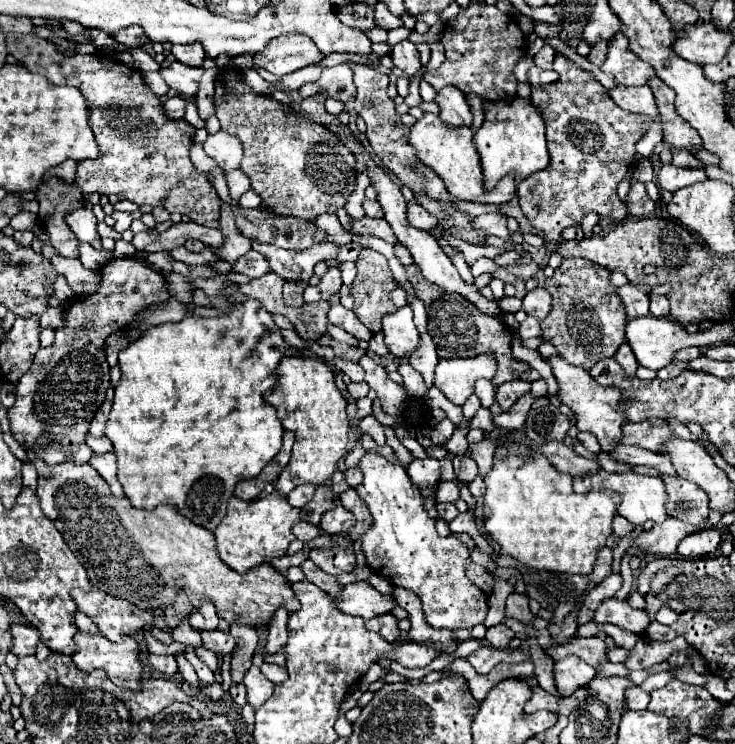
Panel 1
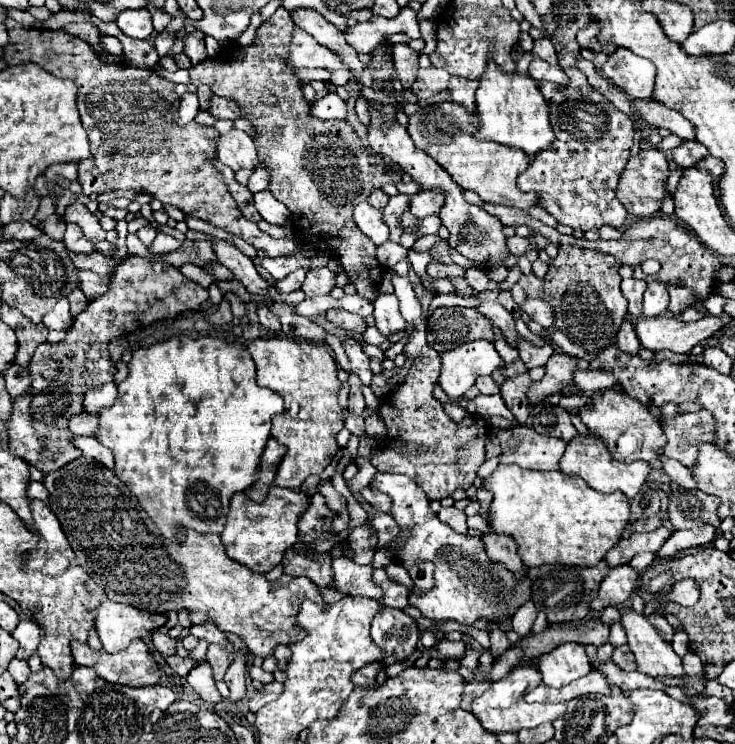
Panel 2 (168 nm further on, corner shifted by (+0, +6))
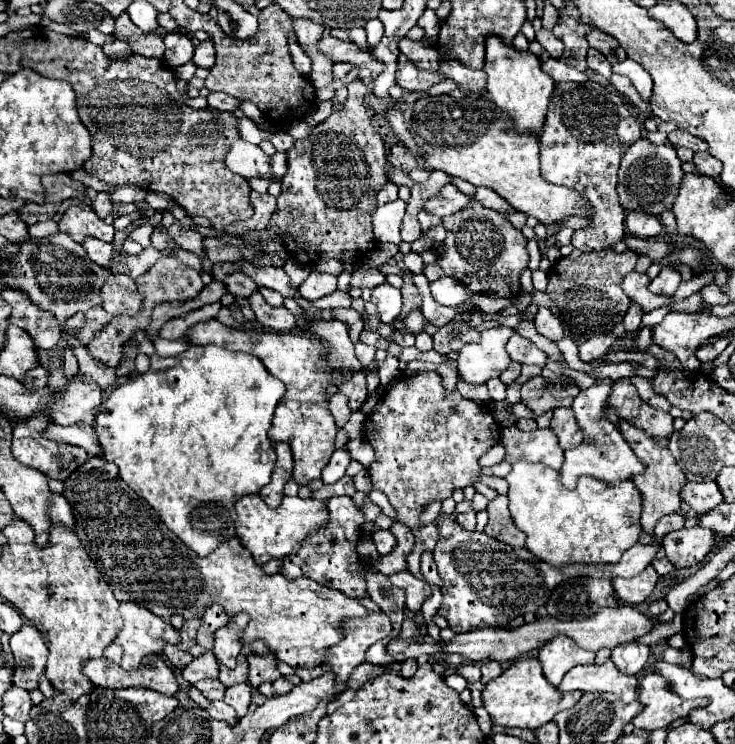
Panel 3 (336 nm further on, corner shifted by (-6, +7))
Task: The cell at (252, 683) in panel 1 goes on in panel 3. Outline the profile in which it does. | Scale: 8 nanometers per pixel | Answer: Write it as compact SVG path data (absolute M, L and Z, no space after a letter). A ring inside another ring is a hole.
M266 651L264 655L250 653L248 663L250 663L250 685L254 689L258 689L266 681L274 683L280 677L278 661L276 661L276 657L272 657L272 651Z

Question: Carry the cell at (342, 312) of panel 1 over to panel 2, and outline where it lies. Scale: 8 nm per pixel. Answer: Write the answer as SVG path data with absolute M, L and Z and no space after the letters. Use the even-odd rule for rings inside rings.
M328 310L326 316L328 316L328 320L330 320L334 326L338 326L338 328L342 328L342 330L346 330L346 332L364 334L364 330L366 330L366 322L364 322L364 318L358 316L358 314L350 314L350 312L346 312L346 310Z

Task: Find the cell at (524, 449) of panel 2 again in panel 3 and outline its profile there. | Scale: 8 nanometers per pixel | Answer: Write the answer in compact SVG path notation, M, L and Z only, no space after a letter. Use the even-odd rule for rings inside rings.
M518 427L502 429L500 443L506 447L506 461L530 461L544 463L552 469L560 469L564 463L564 449L550 429L536 429L530 433L520 431Z

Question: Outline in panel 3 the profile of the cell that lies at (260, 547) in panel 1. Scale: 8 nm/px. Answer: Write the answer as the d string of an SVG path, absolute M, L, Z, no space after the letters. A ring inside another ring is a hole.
M246 495L236 503L236 537L242 545L252 553L258 565L268 563L270 559L282 559L296 551L306 537L310 537L318 527L328 523L326 503L316 499L300 499L300 497L284 497L278 509L268 507L262 497Z

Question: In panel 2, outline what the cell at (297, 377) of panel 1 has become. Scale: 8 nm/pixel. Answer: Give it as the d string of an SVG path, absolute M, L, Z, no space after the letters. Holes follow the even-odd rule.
M258 338L246 346L256 362L258 370L258 386L266 386L272 392L280 394L288 407L280 416L272 420L272 436L288 448L284 460L278 466L274 484L280 488L298 488L310 474L322 474L322 470L332 462L334 454L338 452L336 434L344 428L344 410L338 404L338 392L340 392L340 380L336 378L336 362L332 354L328 352L326 344L316 342L296 342L288 338Z

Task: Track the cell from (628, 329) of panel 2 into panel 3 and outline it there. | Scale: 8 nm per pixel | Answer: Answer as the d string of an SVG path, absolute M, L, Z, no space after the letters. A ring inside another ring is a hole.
M632 303L632 305L630 305L630 309L628 309L628 313L626 313L626 317L624 317L624 321L622 321L624 329L626 329L628 333L632 333L632 335L634 335L634 333L640 329L642 315L644 315L644 311L640 309L640 305Z

